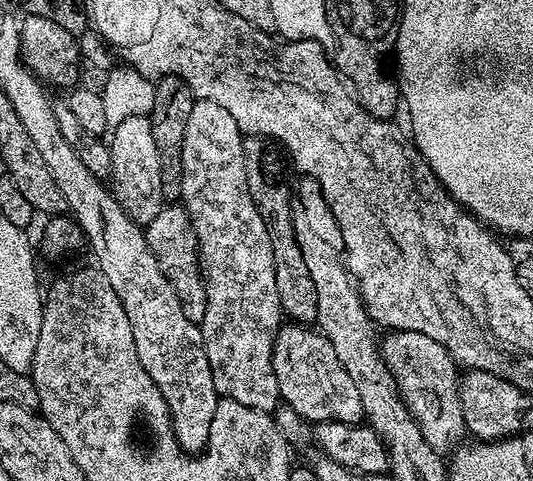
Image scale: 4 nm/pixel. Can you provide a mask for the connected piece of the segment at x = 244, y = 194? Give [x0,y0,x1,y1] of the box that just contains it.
[181,98,283,414]

